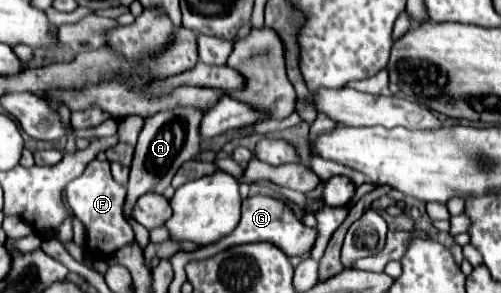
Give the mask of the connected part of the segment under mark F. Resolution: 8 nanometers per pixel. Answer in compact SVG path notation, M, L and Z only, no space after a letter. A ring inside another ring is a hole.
M93 159L85 167L83 175L73 179L65 187L65 197L67 197L69 209L85 225L85 231L87 231L85 249L93 259L107 261L121 247L135 241L135 233L133 233L131 225L125 221L125 217L123 217L125 195L127 195L127 189L113 179L113 175L109 171L109 161L99 161L99 159Z

